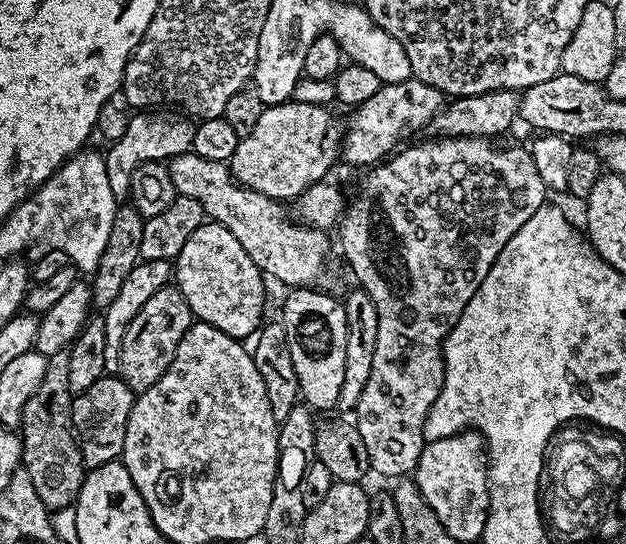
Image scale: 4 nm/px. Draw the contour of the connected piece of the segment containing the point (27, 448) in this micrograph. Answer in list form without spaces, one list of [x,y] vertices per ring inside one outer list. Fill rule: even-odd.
[[[69,350],[49,356],[48,369],[44,373],[44,381],[40,381],[40,389],[36,389],[28,405],[24,405],[20,428],[21,466],[28,473],[32,485],[36,485],[40,501],[44,501],[51,513],[74,506],[88,470],[82,461],[82,450],[78,447],[78,436],[70,416],[74,395],[68,385],[69,356]]]

